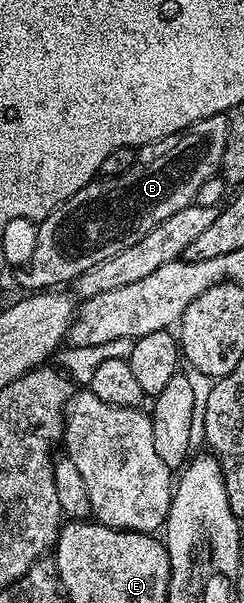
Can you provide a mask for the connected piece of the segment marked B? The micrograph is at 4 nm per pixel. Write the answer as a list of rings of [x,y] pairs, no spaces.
[[[226,114],[205,117],[185,131],[179,131],[161,141],[146,143],[145,146],[136,150],[135,163],[128,171],[114,177],[96,178],[94,181],[86,183],[77,193],[73,193],[73,197],[69,197],[63,203],[58,203],[44,219],[38,220],[39,232],[35,235],[35,248],[31,251],[31,264],[27,267],[27,275],[23,275],[19,279],[20,285],[27,287],[23,289],[31,293],[38,293],[48,289],[62,288],[64,286],[62,283],[70,284],[81,273],[85,273],[85,269],[93,269],[93,265],[101,265],[101,261],[105,261],[105,257],[113,257],[113,253],[121,253],[121,249],[129,249],[129,245],[137,245],[137,241],[141,241],[141,237],[145,237],[145,233],[149,233],[149,229],[161,225],[161,221],[165,221],[165,217],[173,217],[173,213],[177,213],[177,209],[185,209],[190,203],[195,202],[197,189],[201,189],[201,185],[205,185],[205,181],[209,181],[209,177],[220,174],[225,157],[225,145],[227,144],[227,120]]]

